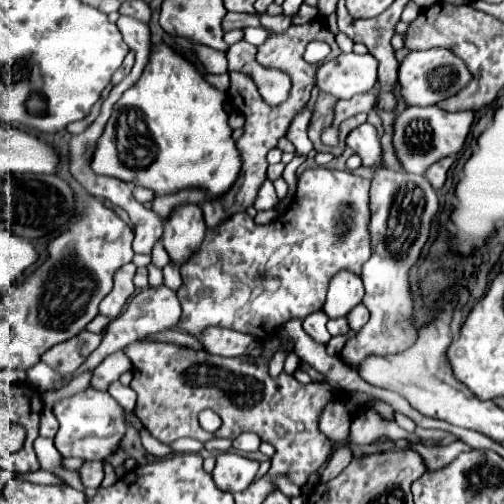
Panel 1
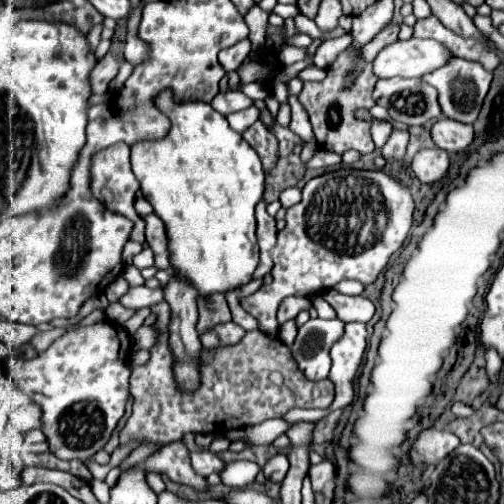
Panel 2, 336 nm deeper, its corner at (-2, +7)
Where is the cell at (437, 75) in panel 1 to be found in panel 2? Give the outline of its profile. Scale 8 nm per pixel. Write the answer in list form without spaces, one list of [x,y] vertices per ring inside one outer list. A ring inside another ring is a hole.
[[[455,58],[455,60],[451,60],[451,64],[445,64],[443,68],[423,76],[423,80],[427,80],[431,86],[437,88],[443,116],[451,118],[451,120],[459,120],[463,124],[473,124],[477,120],[483,100],[489,92],[491,78],[493,78],[493,74],[489,70],[485,70],[483,64],[465,60],[465,58]]]

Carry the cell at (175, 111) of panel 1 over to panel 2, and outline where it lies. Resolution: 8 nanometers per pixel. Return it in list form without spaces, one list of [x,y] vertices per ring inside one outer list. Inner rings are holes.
[[[161,92],[155,104],[171,120],[171,130],[163,140],[139,142],[131,148],[133,174],[141,182],[143,196],[155,208],[155,214],[163,220],[167,230],[167,248],[173,272],[187,280],[199,298],[211,294],[227,294],[229,290],[241,290],[253,280],[255,268],[259,266],[259,244],[255,236],[255,206],[261,202],[265,192],[265,174],[257,152],[243,140],[241,134],[233,132],[227,118],[221,116],[211,104],[203,102],[171,102],[171,92]]]

